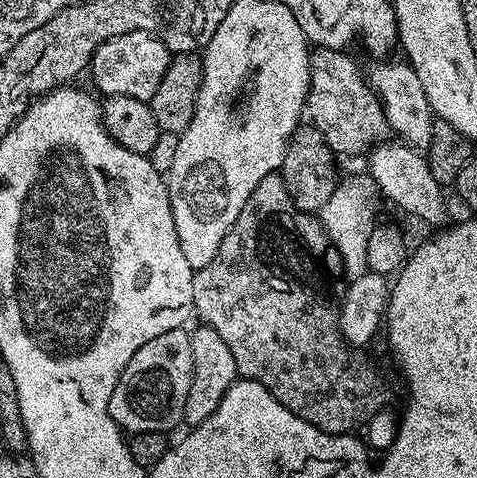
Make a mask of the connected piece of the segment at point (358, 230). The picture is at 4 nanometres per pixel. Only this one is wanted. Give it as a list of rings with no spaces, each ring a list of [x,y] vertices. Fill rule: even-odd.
[[[362,172],[348,178],[343,177],[324,204],[324,208],[318,212],[319,222],[342,258],[343,273],[347,279],[359,278],[369,271],[367,246],[371,232],[376,227],[374,212],[376,200],[379,201],[379,198],[378,185],[375,184],[374,178],[369,173]]]

